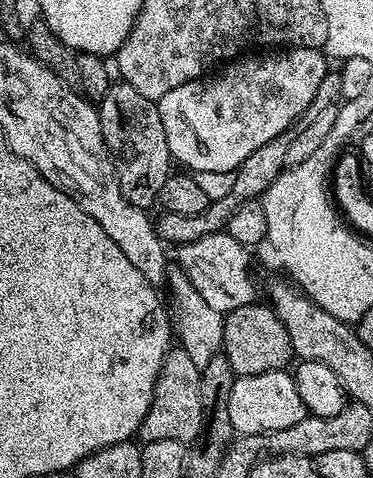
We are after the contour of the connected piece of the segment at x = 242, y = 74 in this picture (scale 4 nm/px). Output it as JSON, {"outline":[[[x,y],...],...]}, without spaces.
{"outline":[[[290,48],[262,53],[265,53],[262,57],[245,55],[226,64],[217,71],[222,73],[183,83],[183,87],[167,91],[157,102],[163,131],[167,131],[169,155],[176,164],[177,161],[181,164],[178,166],[194,174],[207,171],[232,174],[251,151],[271,143],[275,135],[303,115],[327,71],[326,54],[320,49]]]}

